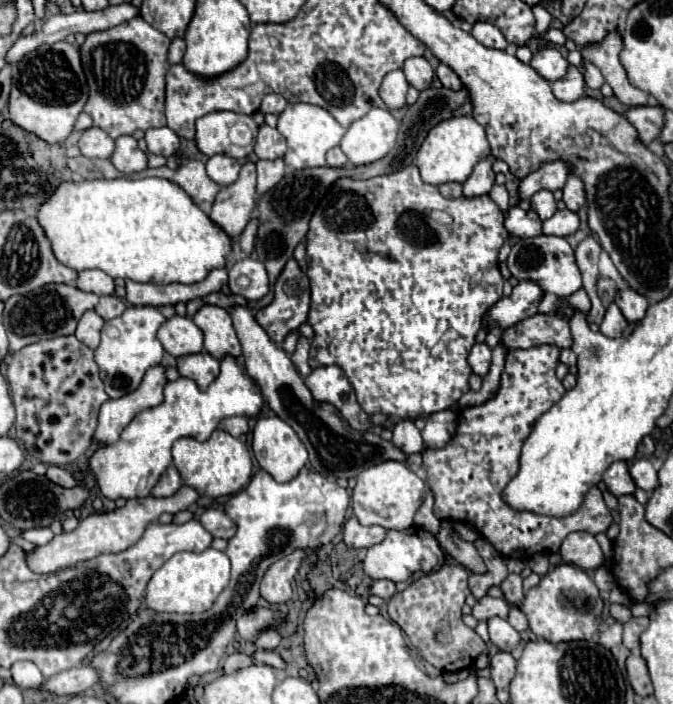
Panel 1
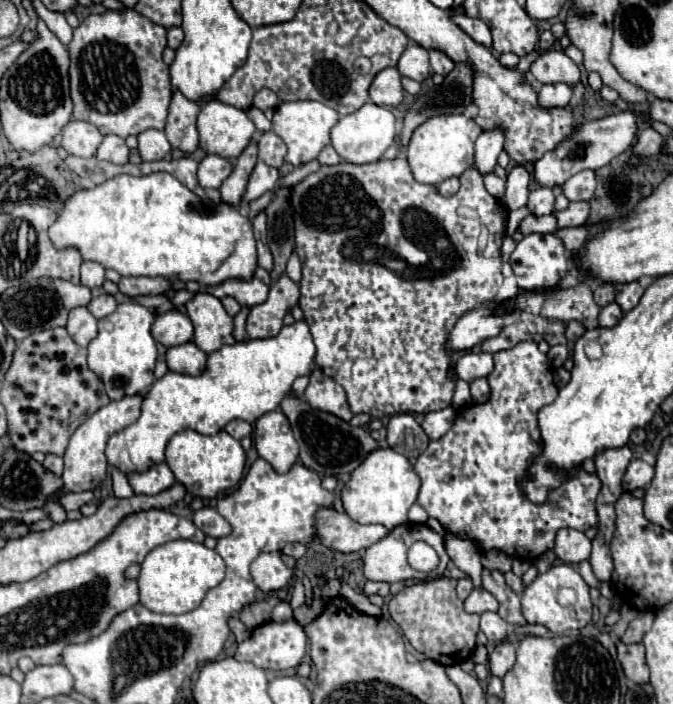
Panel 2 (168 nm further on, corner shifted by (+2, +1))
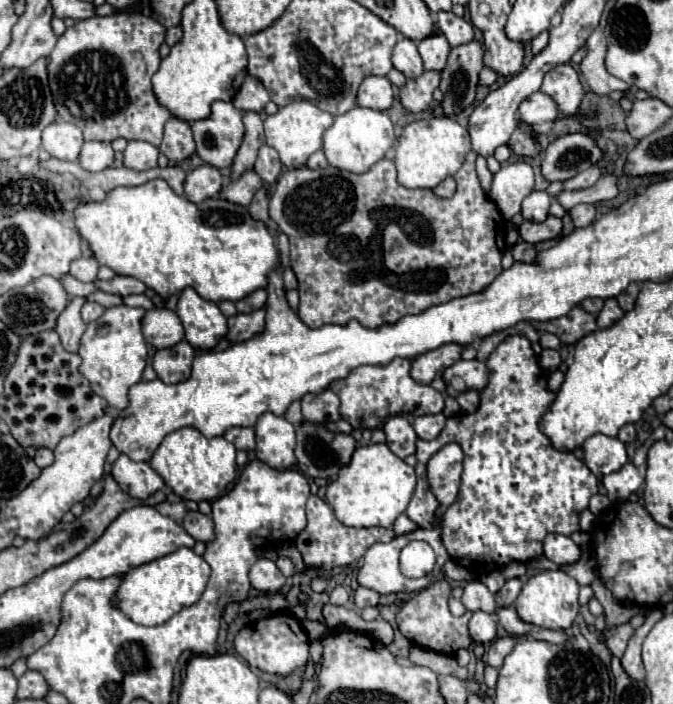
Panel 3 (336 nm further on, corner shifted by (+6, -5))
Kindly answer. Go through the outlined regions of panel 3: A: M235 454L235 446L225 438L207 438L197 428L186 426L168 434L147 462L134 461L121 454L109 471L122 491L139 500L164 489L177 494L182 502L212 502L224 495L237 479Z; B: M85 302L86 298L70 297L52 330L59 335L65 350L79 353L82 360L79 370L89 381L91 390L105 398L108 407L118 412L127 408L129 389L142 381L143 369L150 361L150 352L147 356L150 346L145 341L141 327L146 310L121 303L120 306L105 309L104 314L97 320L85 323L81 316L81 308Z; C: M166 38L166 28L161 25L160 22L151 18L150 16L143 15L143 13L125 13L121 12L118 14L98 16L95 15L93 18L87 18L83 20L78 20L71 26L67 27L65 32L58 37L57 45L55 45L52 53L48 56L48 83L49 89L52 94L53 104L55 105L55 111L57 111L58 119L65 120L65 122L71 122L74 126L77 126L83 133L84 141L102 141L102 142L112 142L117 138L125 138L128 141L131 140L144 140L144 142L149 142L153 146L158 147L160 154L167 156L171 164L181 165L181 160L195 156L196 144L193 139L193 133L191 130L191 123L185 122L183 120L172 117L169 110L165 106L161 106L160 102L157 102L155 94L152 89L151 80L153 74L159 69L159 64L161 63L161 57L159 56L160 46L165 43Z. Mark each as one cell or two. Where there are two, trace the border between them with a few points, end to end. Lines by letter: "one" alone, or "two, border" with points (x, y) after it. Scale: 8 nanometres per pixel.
A: two, border (148, 461), (148, 464), (164, 481), (167, 489)
B: two, border (86, 323), (77, 348), (78, 352)
C: two, border (172, 117), (163, 126), (163, 134), (159, 146)

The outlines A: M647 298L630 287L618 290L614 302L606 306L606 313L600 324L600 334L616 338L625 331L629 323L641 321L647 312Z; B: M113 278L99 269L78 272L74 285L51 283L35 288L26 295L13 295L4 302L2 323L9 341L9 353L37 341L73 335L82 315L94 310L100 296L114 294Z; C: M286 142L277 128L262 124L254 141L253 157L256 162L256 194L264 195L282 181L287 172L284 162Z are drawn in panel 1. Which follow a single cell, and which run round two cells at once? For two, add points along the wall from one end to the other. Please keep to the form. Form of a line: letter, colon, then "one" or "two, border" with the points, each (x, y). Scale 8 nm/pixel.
A: two, border (614, 301), (622, 315), (629, 322)
B: two, border (74, 285), (83, 290), (94, 292), (99, 296)
C: two, border (283, 158), (274, 158), (272, 160), (259, 158), (255, 160)

